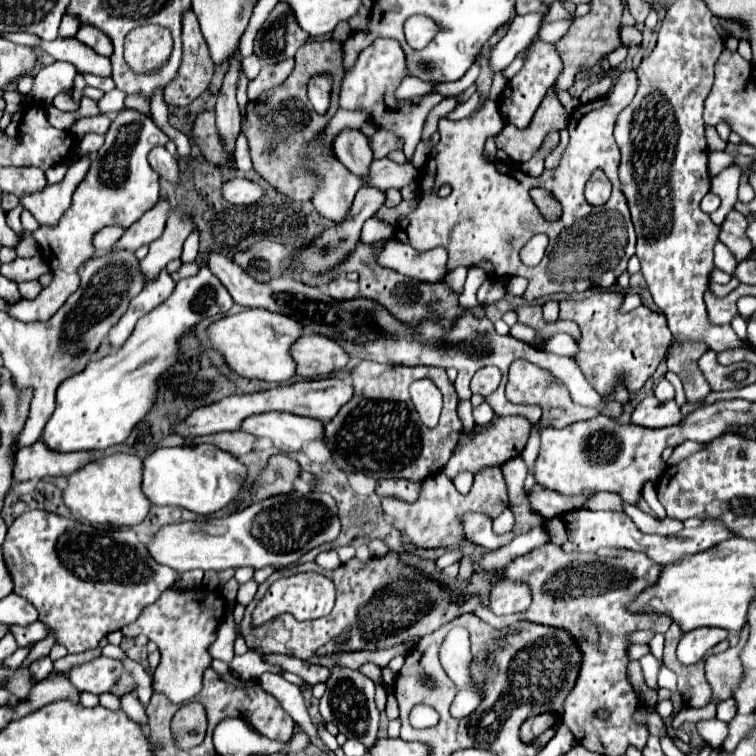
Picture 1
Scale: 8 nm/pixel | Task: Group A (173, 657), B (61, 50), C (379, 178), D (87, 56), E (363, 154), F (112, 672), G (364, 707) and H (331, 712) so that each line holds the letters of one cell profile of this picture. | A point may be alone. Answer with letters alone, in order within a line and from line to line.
A
B D
C
E
F
G H

